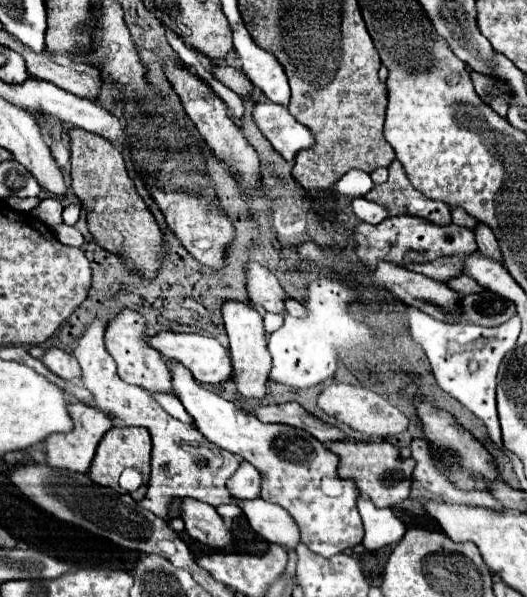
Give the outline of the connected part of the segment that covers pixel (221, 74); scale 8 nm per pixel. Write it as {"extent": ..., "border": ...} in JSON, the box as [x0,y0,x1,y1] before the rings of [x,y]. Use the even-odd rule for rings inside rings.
{"extent":[210,63,254,97],"border":[[[212,63],[210,65],[210,73],[214,75],[214,79],[218,79],[222,85],[230,87],[240,97],[246,97],[246,95],[254,93],[254,87],[246,79],[246,75],[242,71],[238,71],[238,69],[234,69],[234,67],[222,67],[222,65]]]}

